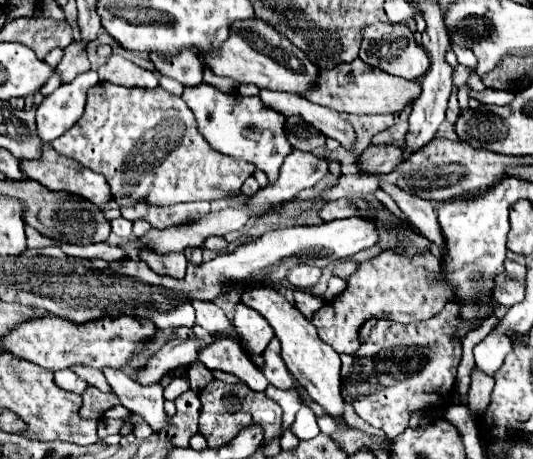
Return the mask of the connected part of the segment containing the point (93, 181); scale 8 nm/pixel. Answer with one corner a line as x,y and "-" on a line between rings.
46,145
40,161
22,161
22,167
30,179
52,191
74,193
98,207
112,201
110,185
102,175
58,155
50,145

